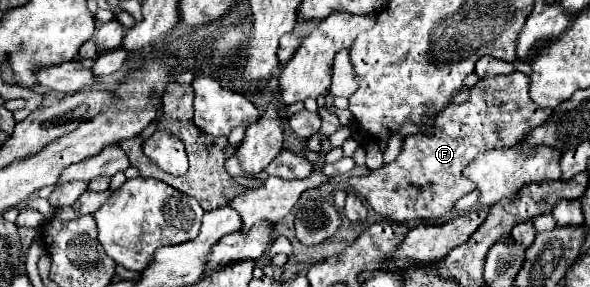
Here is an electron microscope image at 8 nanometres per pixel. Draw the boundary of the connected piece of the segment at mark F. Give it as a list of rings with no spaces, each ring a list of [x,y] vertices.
[[[513,72],[509,76],[483,78],[471,88],[467,102],[449,104],[439,114],[433,136],[405,136],[401,154],[393,162],[367,176],[349,178],[347,190],[353,190],[379,216],[391,222],[407,224],[415,220],[441,220],[453,208],[453,202],[476,188],[462,172],[479,152],[515,146],[527,128],[539,126],[551,112],[551,108],[539,108],[529,98],[529,78],[525,74]]]

